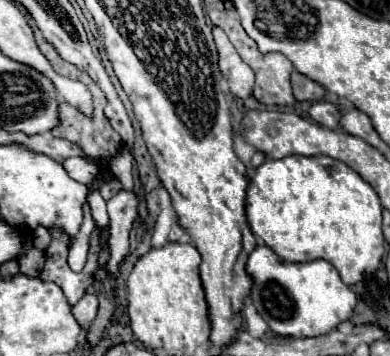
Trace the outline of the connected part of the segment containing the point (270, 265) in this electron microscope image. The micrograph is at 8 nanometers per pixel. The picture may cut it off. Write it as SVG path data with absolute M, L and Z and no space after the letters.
M256 245L248 257L246 273L252 277L250 299L270 329L282 337L318 337L348 321L356 295L342 283L332 263L324 259L308 263L286 263L270 247Z

